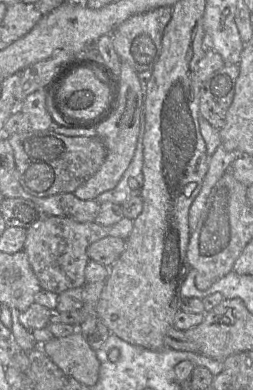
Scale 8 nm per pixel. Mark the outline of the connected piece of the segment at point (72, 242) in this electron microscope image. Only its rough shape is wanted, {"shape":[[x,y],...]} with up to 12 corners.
{"shape":[[48,216],[24,245],[42,290],[84,287],[87,248],[128,238],[134,220],[111,226]]}

